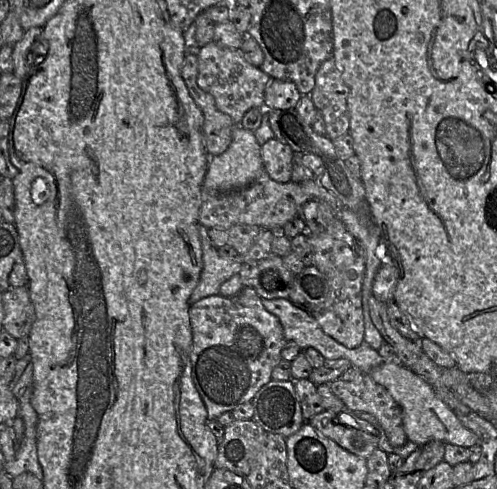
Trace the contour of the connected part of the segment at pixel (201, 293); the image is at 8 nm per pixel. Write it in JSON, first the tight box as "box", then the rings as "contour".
{"box":[189,223,242,305],"contour":[[[199,223],[199,234],[202,244],[203,268],[200,280],[189,298],[189,305],[211,296],[219,294],[221,285],[232,276],[237,275],[242,264],[236,259],[225,259],[218,254],[208,236],[208,228]]]}

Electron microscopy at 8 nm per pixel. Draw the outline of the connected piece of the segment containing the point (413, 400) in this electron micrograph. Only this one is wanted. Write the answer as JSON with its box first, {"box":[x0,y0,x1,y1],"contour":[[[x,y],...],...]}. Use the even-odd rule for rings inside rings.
{"box":[368,361,479,447],"contour":[[[385,361],[373,367],[368,375],[384,386],[402,410],[402,418],[408,440],[419,446],[431,441],[441,441],[463,447],[479,444],[477,435],[465,427],[455,412],[435,392],[431,384],[398,361]]]}

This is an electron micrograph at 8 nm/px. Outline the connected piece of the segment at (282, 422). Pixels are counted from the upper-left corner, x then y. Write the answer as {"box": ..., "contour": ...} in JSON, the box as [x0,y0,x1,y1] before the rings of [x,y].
{"box":[252,380,306,438],"contour":[[[271,380],[252,400],[255,420],[265,430],[285,438],[306,422],[294,380]]]}

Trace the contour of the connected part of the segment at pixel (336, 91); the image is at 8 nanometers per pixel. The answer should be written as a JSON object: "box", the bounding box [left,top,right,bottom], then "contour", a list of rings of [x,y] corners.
{"box":[310,60,349,139],"contour":[[[335,60],[324,61],[315,76],[315,87],[310,97],[325,122],[325,135],[330,139],[349,133],[349,89]]]}

